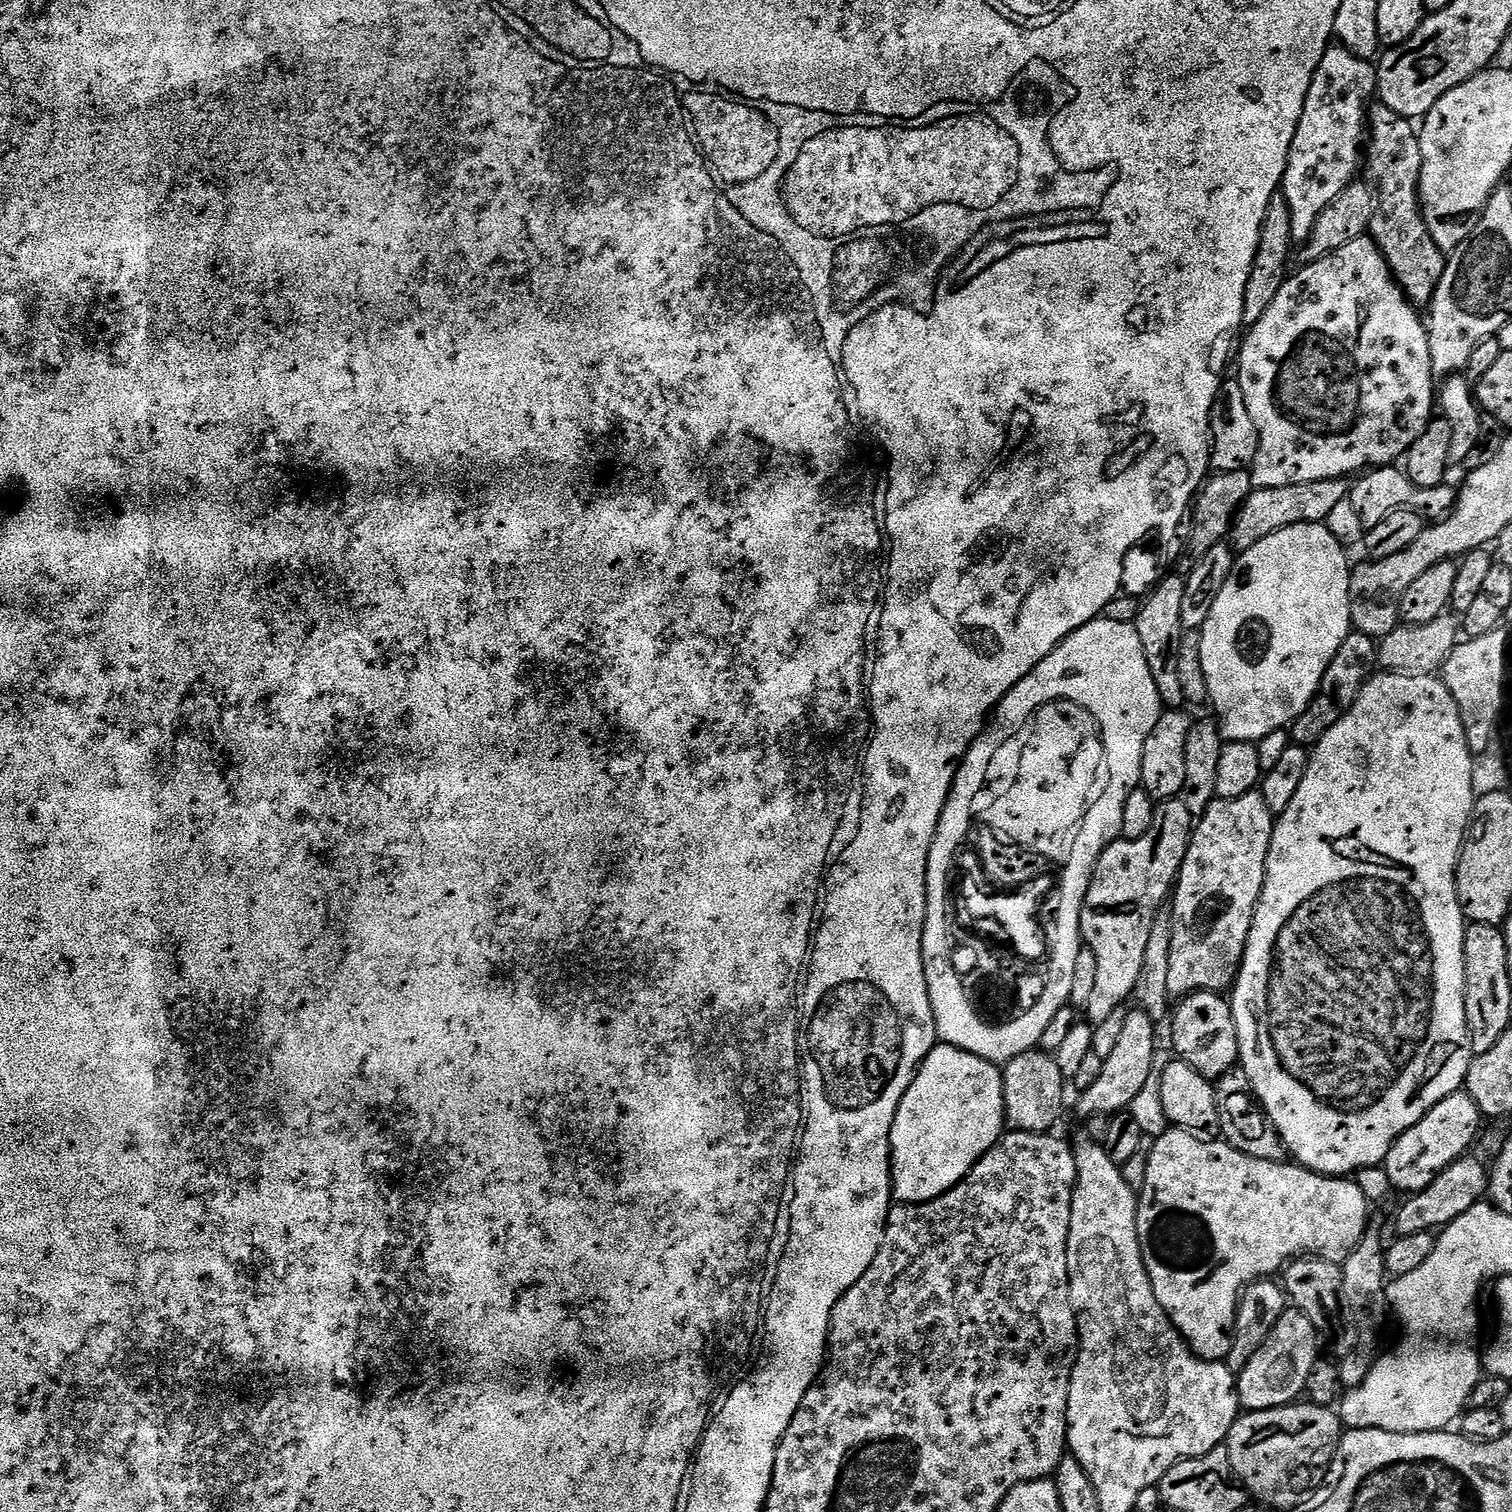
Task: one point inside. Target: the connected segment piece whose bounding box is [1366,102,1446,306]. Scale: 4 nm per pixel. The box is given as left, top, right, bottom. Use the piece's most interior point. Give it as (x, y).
(1393, 156)

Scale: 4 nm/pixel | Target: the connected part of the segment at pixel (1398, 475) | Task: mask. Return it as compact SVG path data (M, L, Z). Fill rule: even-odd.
M1385 466L1365 471L1355 483L1350 488L1350 499L1354 511L1358 513L1358 522L1362 522L1365 530L1378 526L1378 522L1382 522L1382 518L1386 518L1400 508L1419 512L1428 522L1443 520L1456 505L1458 495L1457 489L1455 487L1448 488L1447 483L1439 484L1437 488L1418 486L1409 478L1407 472L1396 466Z

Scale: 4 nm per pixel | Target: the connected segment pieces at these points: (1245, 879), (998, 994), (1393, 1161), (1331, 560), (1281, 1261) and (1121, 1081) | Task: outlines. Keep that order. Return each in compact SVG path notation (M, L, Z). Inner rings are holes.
M1259 791L1242 794L1242 798L1217 798L1204 811L1204 815L1195 821L1186 858L1176 877L1174 895L1170 900L1174 926L1174 938L1170 942L1170 997L1183 998L1191 992L1224 994L1236 983L1256 903L1262 894L1273 827L1272 811Z
M1097 618L1069 634L1049 656L1034 666L1030 674L1026 674L1026 678L1022 678L1022 682L1013 686L996 705L984 731L968 747L942 810L928 859L928 917L924 923L922 950L936 1034L943 1043L1003 1066L1023 1052L1033 1051L1039 1045L1046 1026L1053 1021L1054 1014L1069 1003L1070 990L1074 986L1074 966L1078 963L1082 947L1082 902L1098 858L1112 843L1121 839L1122 810L1126 806L1126 798L1130 798L1140 783L1142 750L1161 711L1160 691L1146 662L1135 627ZM966 822L992 822L1012 838L1052 858L1068 862L1058 918L1058 946L1054 948L1050 976L956 976L950 960L944 958L948 954L948 940L944 936L948 928L944 912L944 878L950 856L966 830ZM1024 978L1050 978L1046 996L1042 996L1040 1004L1032 1012L1020 1010L1020 982Z
M1461 1090L1442 1098L1417 1124L1410 1126L1394 1142L1384 1159L1383 1167L1390 1174L1390 1182L1397 1193L1411 1194L1426 1190L1430 1182L1443 1168L1449 1168L1456 1160L1469 1151L1468 1148L1481 1135L1482 1117L1474 1098L1467 1090Z
M1323 523L1318 524L1295 524L1289 528L1278 530L1262 542L1254 542L1250 550L1239 553L1232 565L1230 578L1222 586L1218 598L1214 598L1214 607L1210 609L1210 618L1206 618L1204 627L1199 629L1202 634L1202 670L1206 674L1206 686L1208 687L1208 698L1210 708L1213 708L1215 719L1218 721L1220 735L1225 741L1246 740L1255 742L1266 738L1266 734L1274 734L1274 730L1288 728L1293 720L1297 720L1310 706L1320 689L1322 678L1334 658L1338 654L1338 646L1346 642L1348 633L1353 631L1352 611L1350 610L1350 563L1345 545L1341 544L1334 534Z
M1167 1130L1151 1141L1152 1148L1150 1144L1147 1149L1146 1182L1138 1189L1136 1225L1138 1226L1138 1242L1150 1278L1150 1286L1154 1290L1154 1298L1158 1298L1162 1310L1170 1317L1172 1325L1176 1327L1184 1343L1188 1345L1188 1351L1194 1353L1199 1360L1223 1361L1231 1349L1237 1309L1244 1290L1256 1281L1275 1277L1285 1265L1301 1256L1317 1256L1343 1265L1345 1258L1354 1250L1354 1246L1360 1244L1360 1239L1369 1226L1370 1205L1362 1194L1362 1190L1358 1190L1355 1179L1322 1176L1319 1172L1302 1168L1295 1162L1250 1158L1250 1154L1242 1154L1229 1144L1223 1142L1215 1144L1216 1142L1212 1138L1197 1138L1193 1133L1183 1130Z
M1139 1010L1128 1012L1126 1026L1122 1026L1122 1035L1118 1038L1118 1043L1114 1045L1114 1050L1104 1060L1102 1074L1098 1074L1094 1086L1083 1089L1079 1093L1080 1101L1076 1108L1084 1116L1104 1116L1111 1117L1117 1112L1128 1110L1134 1098L1142 1091L1142 1086L1146 1084L1146 1078L1151 1072L1151 1063L1158 1047L1156 1041L1157 1025L1150 1017Z

